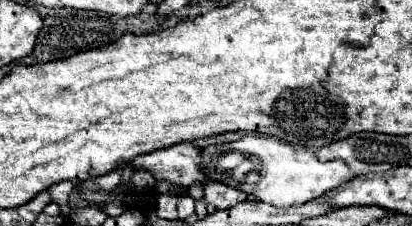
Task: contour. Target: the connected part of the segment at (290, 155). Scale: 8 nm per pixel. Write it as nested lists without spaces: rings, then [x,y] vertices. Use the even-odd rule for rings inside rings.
[[[245,135],[239,141],[233,143],[225,143],[225,145],[217,145],[213,147],[213,153],[229,153],[229,151],[237,151],[237,153],[245,153],[245,155],[253,155],[257,157],[263,167],[265,167],[265,175],[261,181],[249,185],[243,183],[239,189],[249,193],[251,197],[265,201],[269,205],[275,207],[293,207],[293,205],[303,205],[309,203],[313,199],[319,199],[321,195],[325,195],[331,189],[337,189],[341,183],[355,179],[357,175],[351,173],[351,169],[347,167],[345,161],[335,159],[329,163],[321,163],[313,151],[307,151],[303,147],[293,147],[289,143],[279,141],[277,137],[265,137],[265,135]]]

